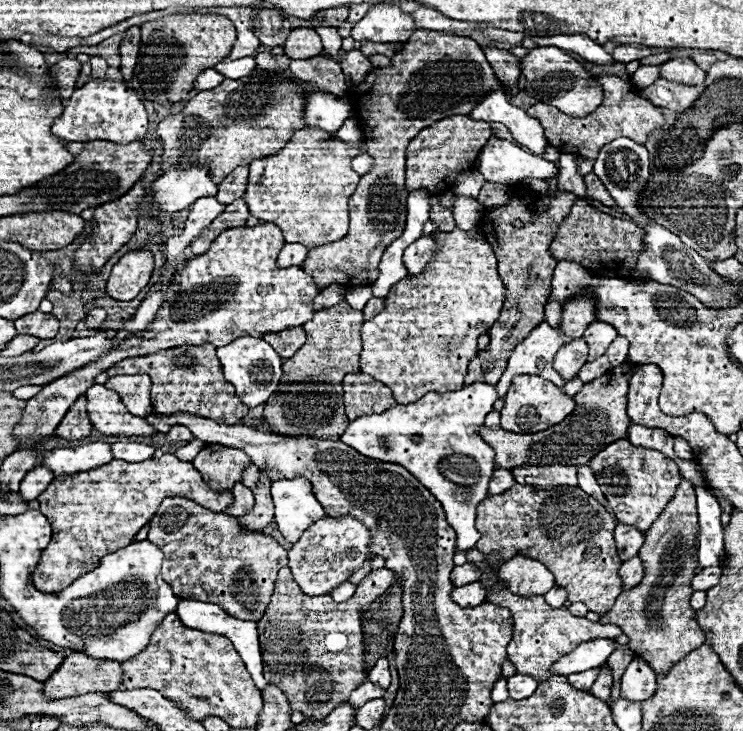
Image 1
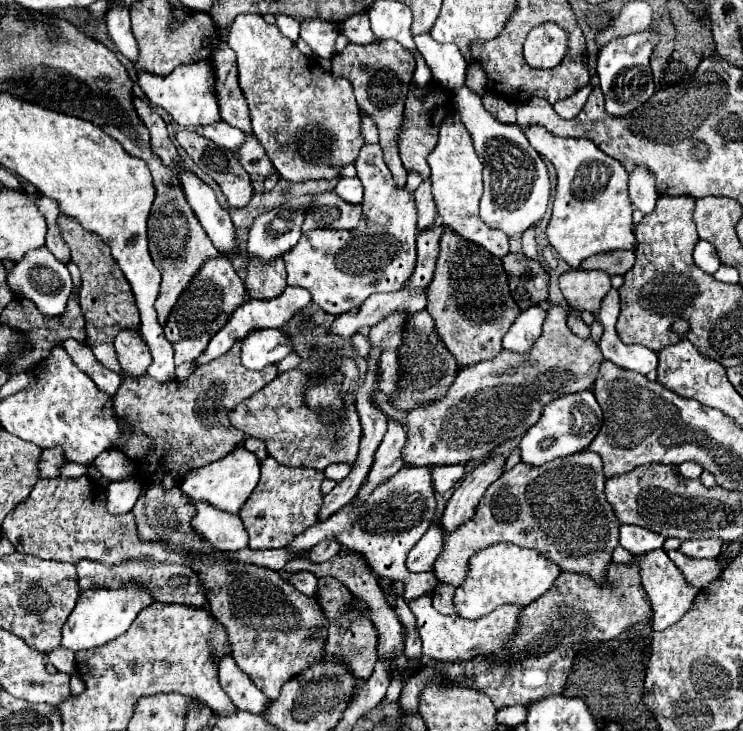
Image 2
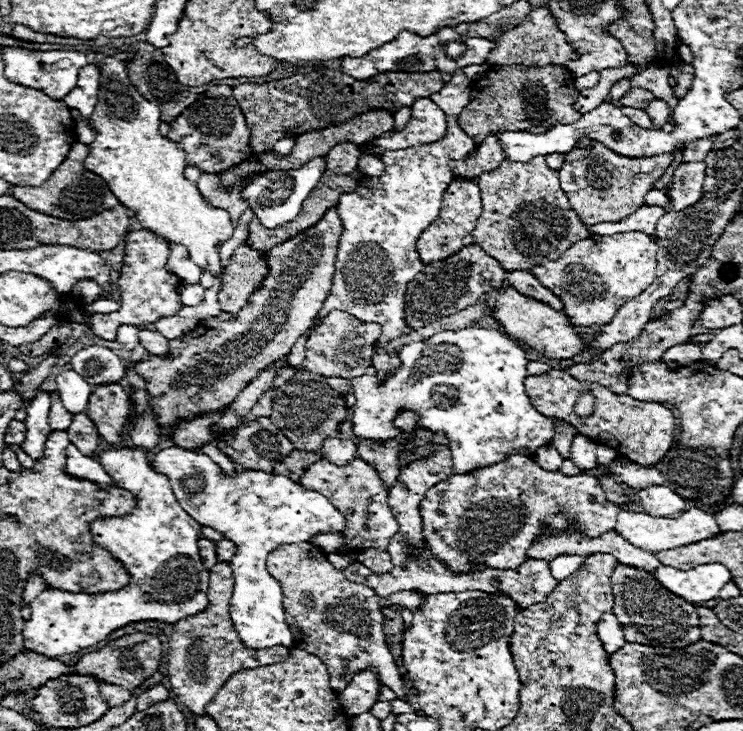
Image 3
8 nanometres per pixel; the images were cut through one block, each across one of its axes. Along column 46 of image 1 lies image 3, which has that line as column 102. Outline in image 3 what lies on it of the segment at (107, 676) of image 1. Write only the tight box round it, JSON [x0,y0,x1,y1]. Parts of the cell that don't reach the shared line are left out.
[92,676,132,708]

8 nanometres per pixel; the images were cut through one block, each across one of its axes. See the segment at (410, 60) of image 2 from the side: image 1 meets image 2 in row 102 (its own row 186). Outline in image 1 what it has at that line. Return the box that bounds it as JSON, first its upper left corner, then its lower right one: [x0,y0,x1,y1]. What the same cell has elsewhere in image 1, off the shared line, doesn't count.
[304,30,508,290]

